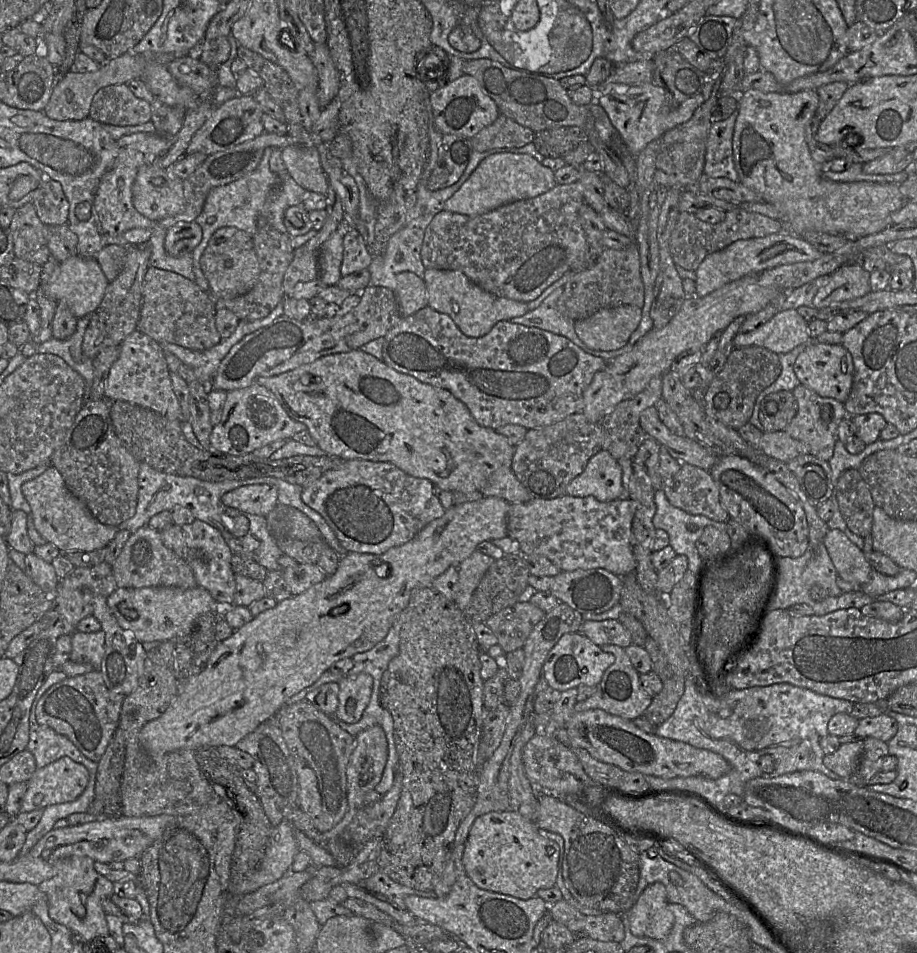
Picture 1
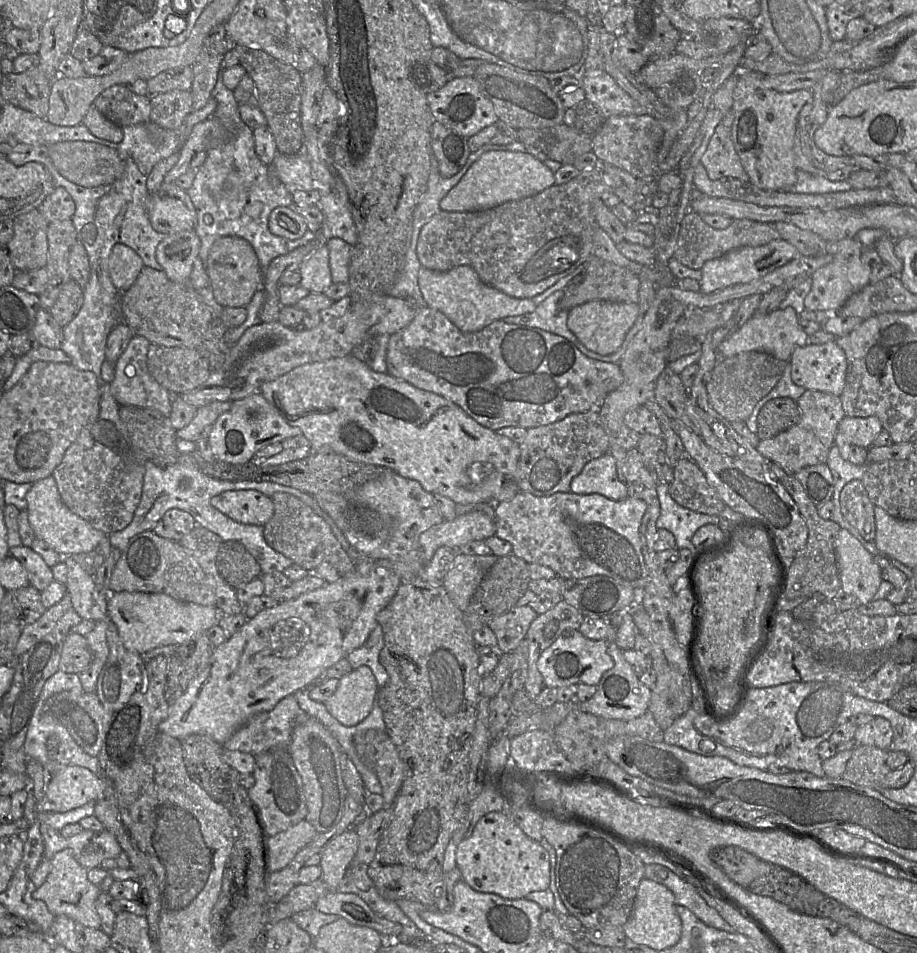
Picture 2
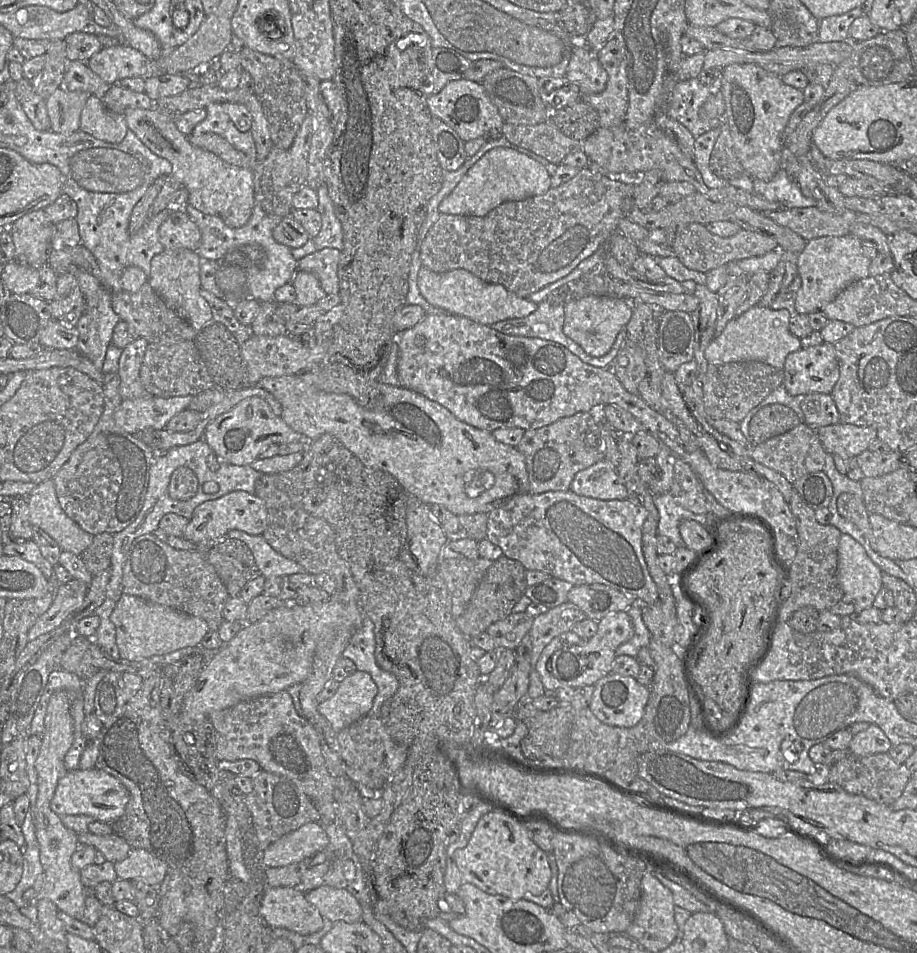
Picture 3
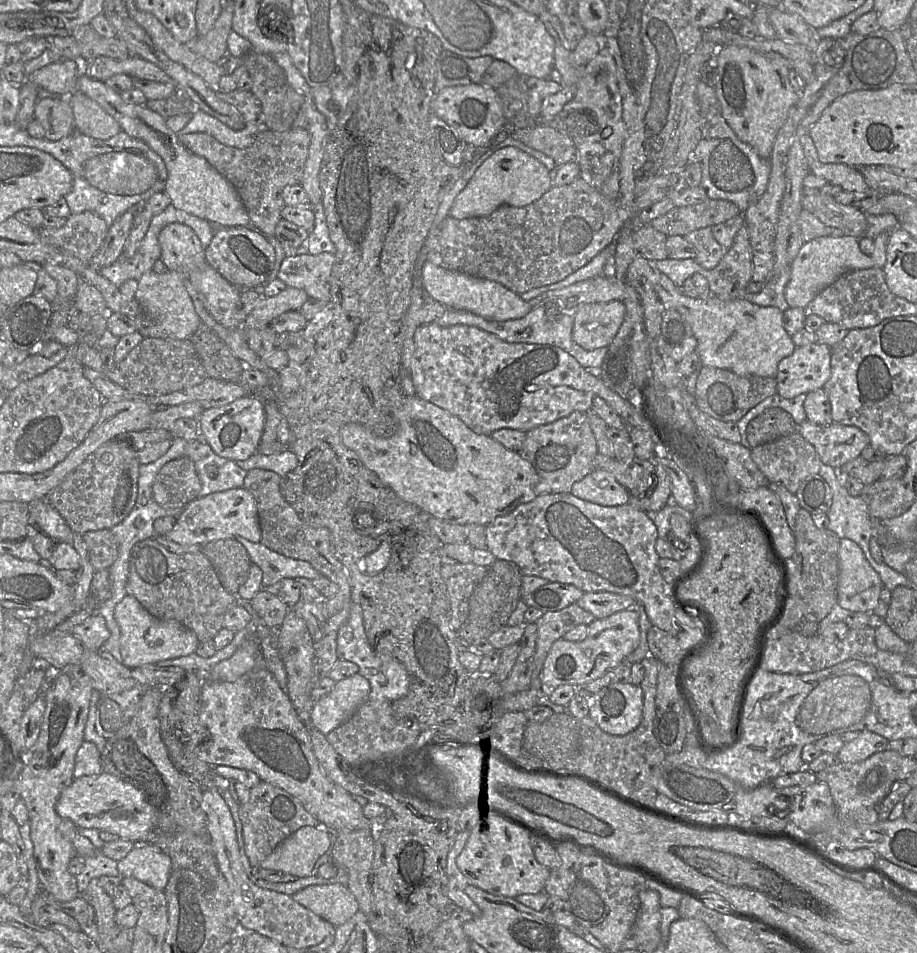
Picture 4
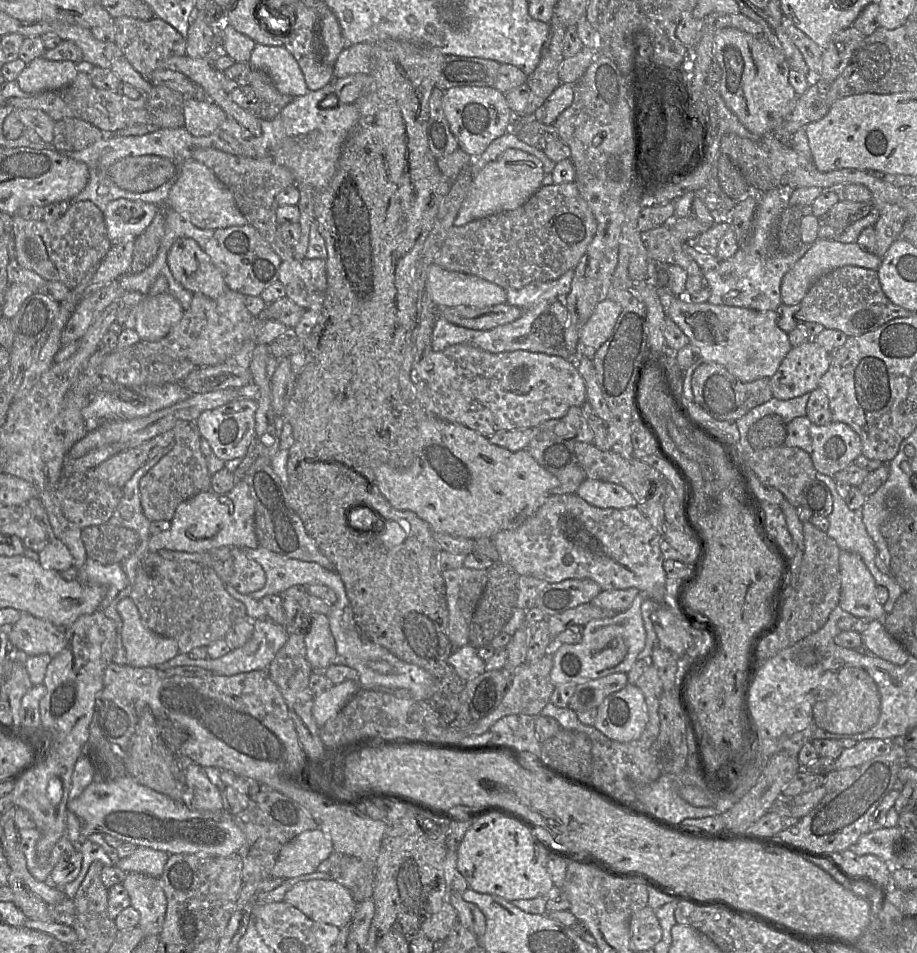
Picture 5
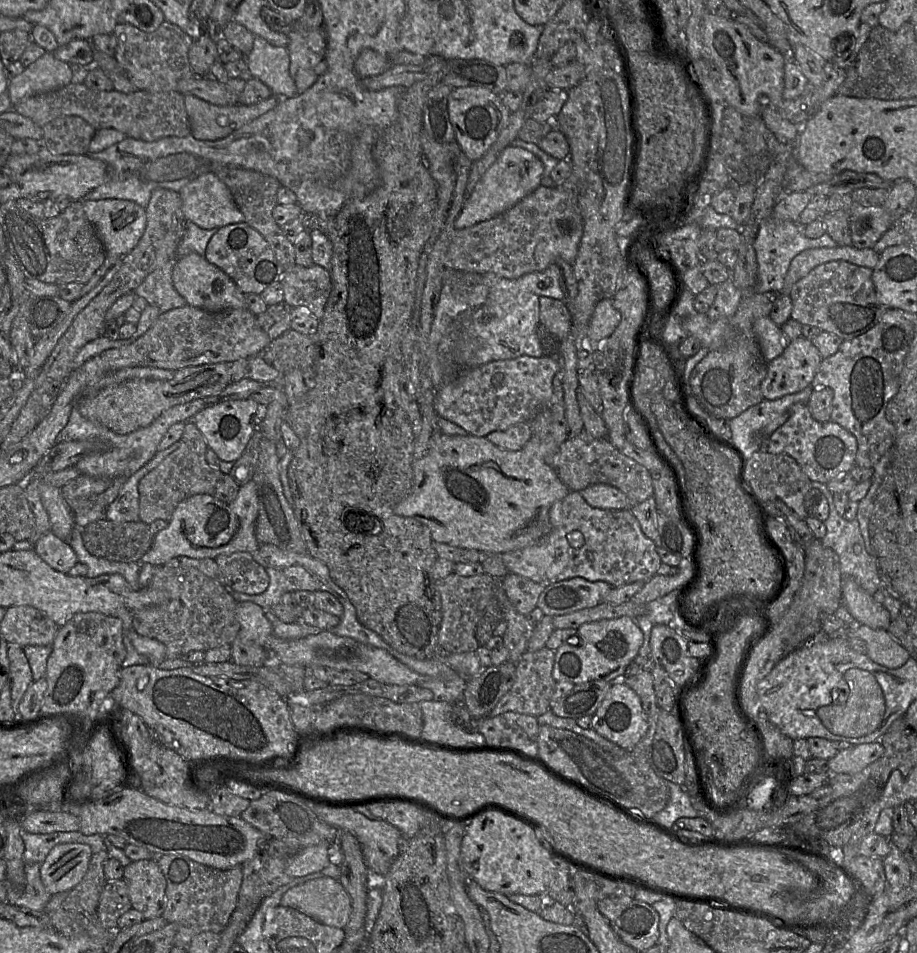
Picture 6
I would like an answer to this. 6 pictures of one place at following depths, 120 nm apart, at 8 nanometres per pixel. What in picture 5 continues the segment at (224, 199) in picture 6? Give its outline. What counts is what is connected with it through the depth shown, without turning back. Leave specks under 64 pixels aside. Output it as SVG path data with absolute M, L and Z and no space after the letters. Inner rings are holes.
M193 157L188 158L177 181L172 185L167 203L183 218L201 229L218 229L247 224L245 216L238 209L232 192L204 164Z

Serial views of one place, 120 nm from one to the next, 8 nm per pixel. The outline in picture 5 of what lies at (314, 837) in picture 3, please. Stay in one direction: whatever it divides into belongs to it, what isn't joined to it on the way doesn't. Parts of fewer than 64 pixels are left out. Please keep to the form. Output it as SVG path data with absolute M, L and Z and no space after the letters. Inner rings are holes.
M319 828L305 831L281 848L271 875L288 879L313 873L332 852L331 839Z

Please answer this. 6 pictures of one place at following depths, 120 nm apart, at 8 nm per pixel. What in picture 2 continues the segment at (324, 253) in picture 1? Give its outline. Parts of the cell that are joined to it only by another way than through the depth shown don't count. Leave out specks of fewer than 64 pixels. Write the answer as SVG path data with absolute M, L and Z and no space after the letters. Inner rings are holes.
M326 245L306 256L298 269L301 274L300 283L311 293L324 293L333 283Z

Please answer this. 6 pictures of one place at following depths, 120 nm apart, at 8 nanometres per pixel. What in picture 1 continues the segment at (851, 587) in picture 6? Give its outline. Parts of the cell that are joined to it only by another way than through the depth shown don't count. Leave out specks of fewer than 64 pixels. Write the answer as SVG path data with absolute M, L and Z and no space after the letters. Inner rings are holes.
M839 529L829 530L824 538L826 550L845 581L861 586L868 582L873 570L863 551Z

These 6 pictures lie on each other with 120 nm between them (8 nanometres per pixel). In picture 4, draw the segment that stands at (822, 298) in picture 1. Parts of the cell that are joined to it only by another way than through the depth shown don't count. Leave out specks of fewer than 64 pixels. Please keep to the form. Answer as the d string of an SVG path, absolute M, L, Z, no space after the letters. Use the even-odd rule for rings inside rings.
M824 236L805 242L791 265L791 277L785 289L785 299L790 308L805 309L826 287L843 274L874 267L873 259L861 252L859 238L851 236Z

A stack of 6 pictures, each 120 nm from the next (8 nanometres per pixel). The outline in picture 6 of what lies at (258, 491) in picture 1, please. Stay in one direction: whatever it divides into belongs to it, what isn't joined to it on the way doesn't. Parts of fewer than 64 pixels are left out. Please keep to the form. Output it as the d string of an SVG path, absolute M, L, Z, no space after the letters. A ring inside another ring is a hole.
M252 479L240 487L236 499L230 503L218 500L213 494L190 496L177 505L168 526L154 536L152 546L141 563L162 566L177 556L215 559L237 551L253 553L261 545L255 534L258 511L257 486Z

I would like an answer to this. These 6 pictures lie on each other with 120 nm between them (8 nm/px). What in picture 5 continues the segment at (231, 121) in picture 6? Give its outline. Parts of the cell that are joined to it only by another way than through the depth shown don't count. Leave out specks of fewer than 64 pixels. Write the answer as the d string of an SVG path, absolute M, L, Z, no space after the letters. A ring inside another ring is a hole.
M186 96L184 101L186 130L196 137L214 133L226 120L224 110L209 99L196 99Z

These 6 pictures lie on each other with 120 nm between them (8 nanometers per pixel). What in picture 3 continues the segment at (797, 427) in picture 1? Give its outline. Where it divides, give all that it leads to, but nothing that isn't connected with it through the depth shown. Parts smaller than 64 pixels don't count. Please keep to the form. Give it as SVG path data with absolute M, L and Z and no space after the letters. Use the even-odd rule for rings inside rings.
M811 393L801 403L804 423L818 429L840 422L839 412L831 394Z

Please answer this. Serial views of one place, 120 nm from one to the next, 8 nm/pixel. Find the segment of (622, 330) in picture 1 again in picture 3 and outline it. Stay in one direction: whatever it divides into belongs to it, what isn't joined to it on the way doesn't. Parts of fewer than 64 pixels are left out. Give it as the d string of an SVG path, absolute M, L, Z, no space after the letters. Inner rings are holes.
M586 296L565 303L564 334L593 357L601 357L612 348L618 334L625 329L633 315L632 300L617 297Z

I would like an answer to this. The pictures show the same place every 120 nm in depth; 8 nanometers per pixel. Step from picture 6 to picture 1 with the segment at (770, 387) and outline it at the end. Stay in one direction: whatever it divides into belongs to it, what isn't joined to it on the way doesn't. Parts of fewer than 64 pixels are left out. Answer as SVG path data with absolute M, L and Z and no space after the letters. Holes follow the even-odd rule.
M810 341L797 356L793 371L804 387L821 397L834 398L844 404L851 391L854 364L851 354L843 345Z

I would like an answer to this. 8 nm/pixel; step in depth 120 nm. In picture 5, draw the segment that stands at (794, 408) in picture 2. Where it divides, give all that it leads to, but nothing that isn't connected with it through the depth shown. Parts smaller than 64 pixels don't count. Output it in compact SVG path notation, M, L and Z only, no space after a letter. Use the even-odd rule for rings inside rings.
M766 415L751 425L747 440L754 451L781 446L787 436L786 425L779 415Z

